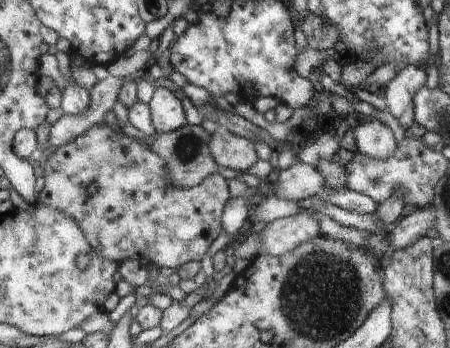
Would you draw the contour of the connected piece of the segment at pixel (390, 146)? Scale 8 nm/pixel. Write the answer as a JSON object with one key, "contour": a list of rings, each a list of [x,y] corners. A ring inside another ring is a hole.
{"contour":[[[379,120],[353,122],[357,152],[373,159],[389,159],[395,149],[397,141],[391,128]]]}

